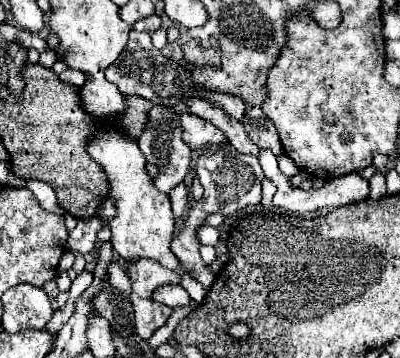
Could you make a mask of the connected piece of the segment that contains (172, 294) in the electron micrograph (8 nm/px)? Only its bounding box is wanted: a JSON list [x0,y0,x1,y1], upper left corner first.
[154,284,192,308]

